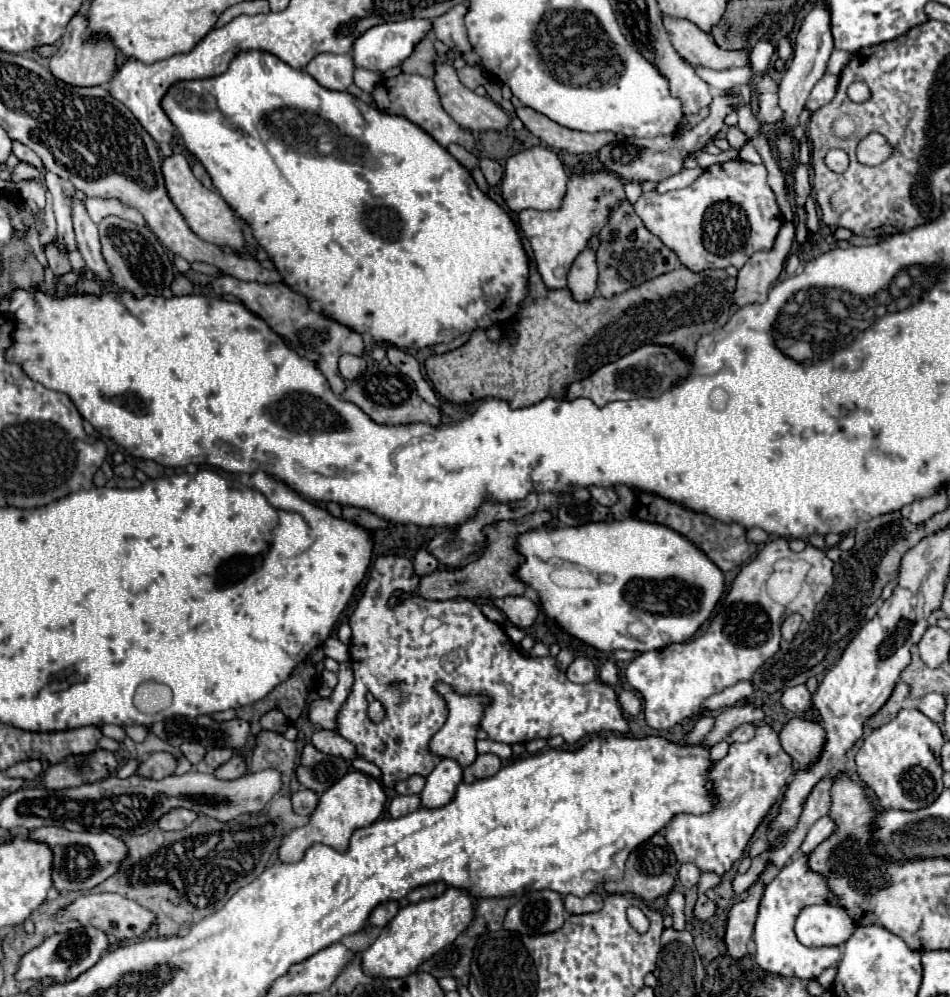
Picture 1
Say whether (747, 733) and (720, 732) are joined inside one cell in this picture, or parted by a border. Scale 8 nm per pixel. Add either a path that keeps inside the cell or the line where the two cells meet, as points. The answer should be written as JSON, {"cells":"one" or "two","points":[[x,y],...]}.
{"cells":"two","points":[[728,741],[730,735],[738,727],[741,727],[746,723],[757,724]]}

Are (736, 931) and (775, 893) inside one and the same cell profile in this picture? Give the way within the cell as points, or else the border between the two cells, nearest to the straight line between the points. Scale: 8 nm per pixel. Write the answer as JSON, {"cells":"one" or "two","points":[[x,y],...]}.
{"cells":"two","points":[[752,947],[753,930],[763,890]]}

